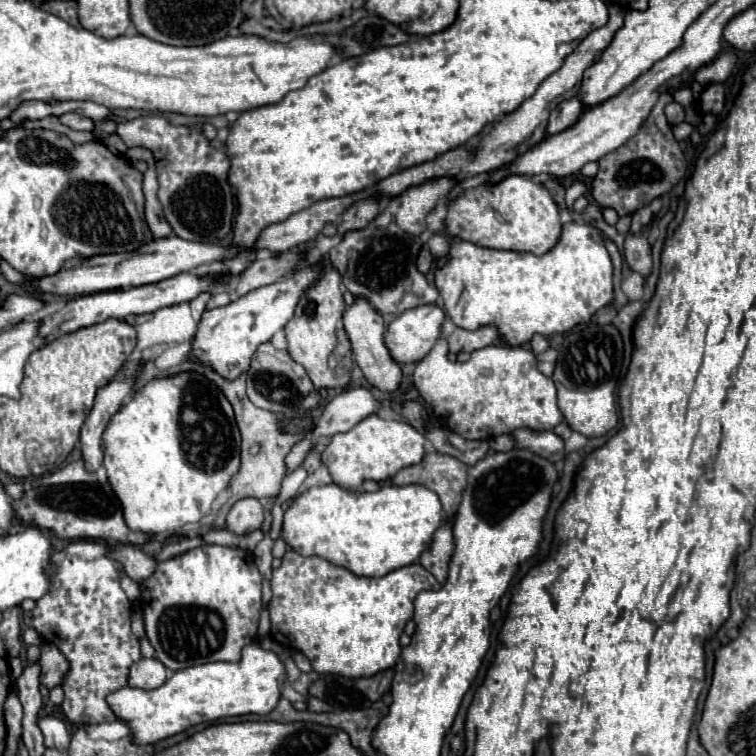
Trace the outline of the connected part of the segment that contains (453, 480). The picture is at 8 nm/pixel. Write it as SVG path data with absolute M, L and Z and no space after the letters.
M433 451L427 453L421 463L397 471L391 481L397 485L425 483L425 487L439 495L445 517L453 521L461 501L461 491L467 483L467 469L469 467L459 459Z

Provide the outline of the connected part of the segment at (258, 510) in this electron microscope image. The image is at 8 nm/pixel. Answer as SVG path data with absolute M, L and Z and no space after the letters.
M253 497L239 499L227 515L227 529L233 531L235 535L247 535L259 529L261 523L263 523L263 505L259 499Z

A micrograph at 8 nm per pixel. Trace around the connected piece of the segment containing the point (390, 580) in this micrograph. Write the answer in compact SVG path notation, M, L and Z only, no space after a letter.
M287 551L283 555L283 563L273 571L271 589L273 599L269 603L271 615L271 635L277 643L289 649L301 651L313 665L317 673L333 673L341 677L373 677L379 671L391 669L401 659L401 643L399 637L405 629L405 623L413 619L413 603L419 591L423 589L439 589L441 585L429 571L425 571L419 563L395 569L381 579L357 577L349 569L333 565L317 555L303 557L295 551Z

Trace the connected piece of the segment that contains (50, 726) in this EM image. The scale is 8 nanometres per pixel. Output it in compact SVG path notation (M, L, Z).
M47 715L39 719L39 727L45 737L45 747L55 747L55 749L67 749L69 747L69 731L65 723L53 715Z

